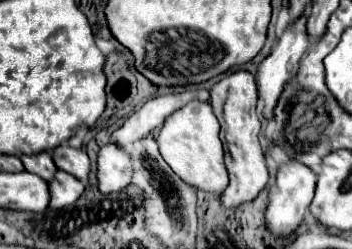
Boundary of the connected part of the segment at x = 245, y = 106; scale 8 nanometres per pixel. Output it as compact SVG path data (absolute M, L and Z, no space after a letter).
M235 71L235 73L227 75L225 79L216 83L212 87L210 95L214 115L217 117L222 128L223 125L227 125L227 131L225 131L225 141L227 141L227 144L224 142L225 148L227 146L227 151L224 161L227 169L229 169L229 185L219 195L219 203L225 209L237 209L237 207L253 201L259 195L259 191L267 185L267 179L269 179L267 165L265 165L265 155L263 155L263 149L259 145L261 121L259 121L259 115L257 115L257 87L255 87L255 77L249 71Z

